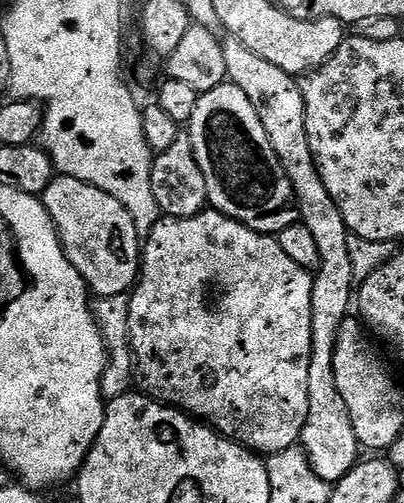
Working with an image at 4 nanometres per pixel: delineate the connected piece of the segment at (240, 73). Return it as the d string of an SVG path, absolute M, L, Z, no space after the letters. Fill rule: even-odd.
M223 38L222 48L226 78L236 85L236 89L246 94L248 101L252 101L252 109L256 109L260 122L264 124L264 133L268 133L268 141L272 141L272 150L276 157L280 157L280 165L284 165L288 181L292 181L292 189L298 198L299 220L312 232L312 237L320 248L322 264L313 276L312 285L312 353L308 365L308 417L304 421L300 446L308 457L310 468L314 470L316 477L333 485L340 482L360 462L360 444L356 437L356 429L352 429L352 413L348 413L348 404L340 394L340 389L336 389L334 368L334 350L338 334L342 324L351 314L352 300L356 295L354 259L350 256L352 236L346 229L346 222L340 209L336 209L336 201L332 201L324 181L320 181L320 173L312 157L312 145L308 145L302 83L295 76L284 73L284 69L264 61L264 57L252 53L248 45L244 45L236 38Z

